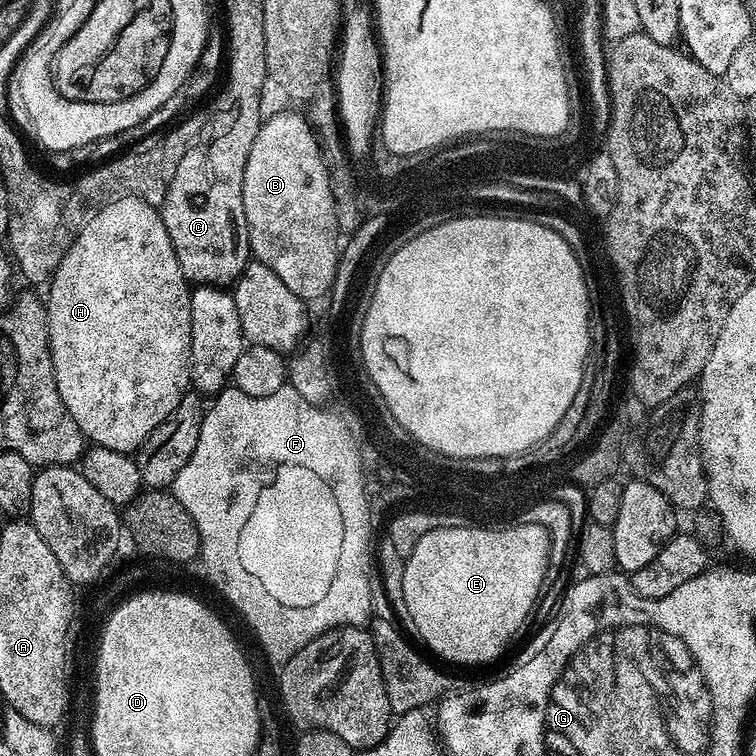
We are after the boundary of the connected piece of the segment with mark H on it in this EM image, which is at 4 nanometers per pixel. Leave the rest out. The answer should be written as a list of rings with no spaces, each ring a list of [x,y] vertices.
[[[123,196],[121,200],[111,200],[84,225],[76,236],[76,241],[66,250],[58,270],[52,275],[47,285],[46,307],[48,310],[48,337],[52,351],[54,378],[58,386],[58,394],[74,422],[93,445],[106,450],[135,453],[150,438],[150,434],[170,414],[176,412],[178,402],[189,395],[192,378],[192,359],[190,358],[190,326],[192,325],[192,294],[188,280],[182,274],[182,266],[178,266],[178,254],[174,254],[174,246],[170,242],[170,234],[166,234],[166,226],[162,222],[159,211],[144,200]]]

